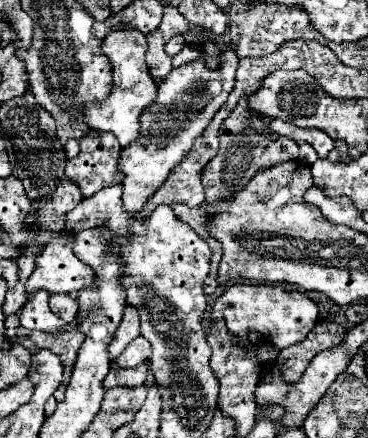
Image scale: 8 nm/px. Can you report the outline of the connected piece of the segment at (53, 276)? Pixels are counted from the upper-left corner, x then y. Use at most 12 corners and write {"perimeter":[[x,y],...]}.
{"perimeter":[[73,234],[51,240],[25,282],[39,290],[75,294],[95,278],[73,254]]}

